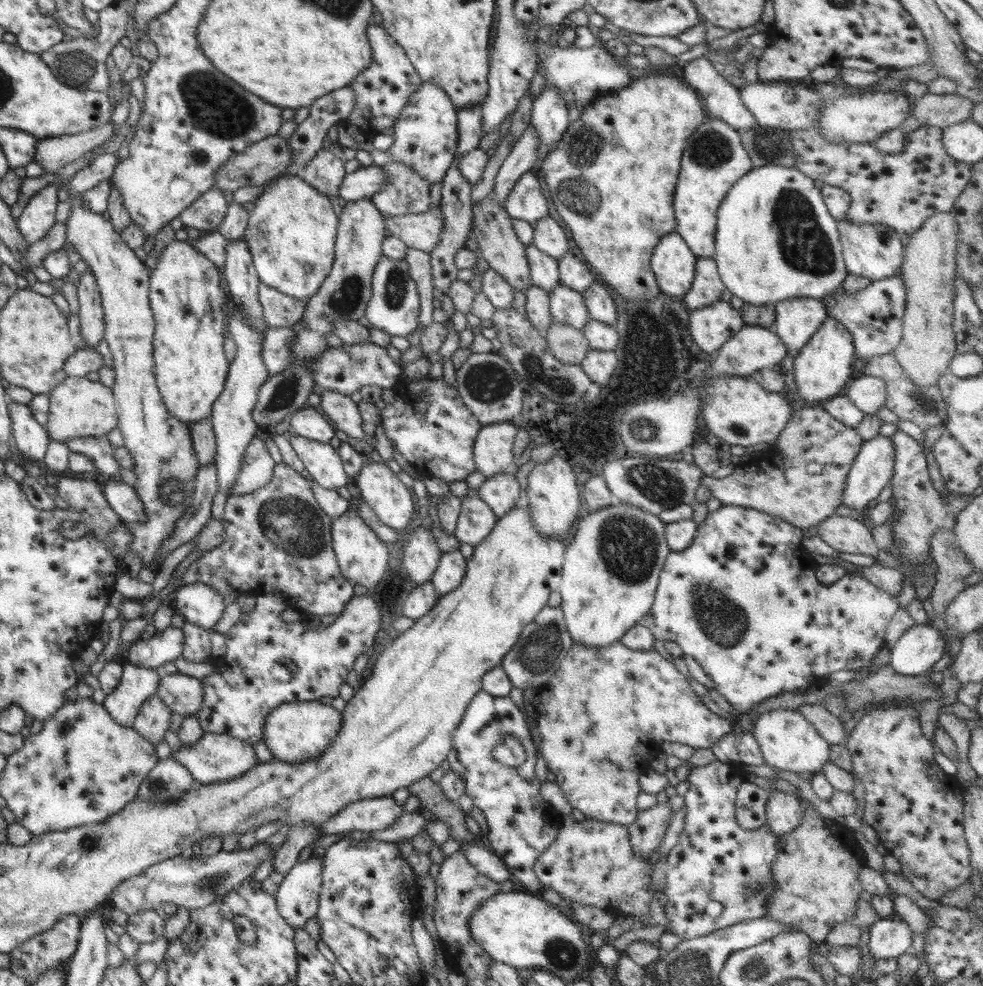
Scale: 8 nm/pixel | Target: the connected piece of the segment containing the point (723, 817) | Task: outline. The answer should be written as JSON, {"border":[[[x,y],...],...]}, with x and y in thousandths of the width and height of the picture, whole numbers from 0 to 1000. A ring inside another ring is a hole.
{"border":[[[722,773],[702,781],[699,793],[702,799],[698,803],[696,841],[692,846],[690,856],[678,867],[678,917],[673,917],[677,929],[684,937],[684,945],[693,953],[702,953],[709,949],[722,947],[733,941],[751,937],[757,933],[769,933],[779,928],[779,916],[789,903],[786,876],[790,870],[791,851],[780,837],[759,843],[751,838],[749,833],[749,805],[751,798],[758,791],[757,782],[753,776],[732,773]],[[722,915],[731,915],[736,925],[731,931],[718,925]]]}

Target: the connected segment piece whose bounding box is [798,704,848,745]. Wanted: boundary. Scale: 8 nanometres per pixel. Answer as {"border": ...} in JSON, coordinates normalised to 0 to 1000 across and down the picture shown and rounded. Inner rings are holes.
{"border":[[[817,714],[812,720],[828,735],[843,756],[860,755],[863,744],[859,739],[859,732],[844,723],[837,714]]]}

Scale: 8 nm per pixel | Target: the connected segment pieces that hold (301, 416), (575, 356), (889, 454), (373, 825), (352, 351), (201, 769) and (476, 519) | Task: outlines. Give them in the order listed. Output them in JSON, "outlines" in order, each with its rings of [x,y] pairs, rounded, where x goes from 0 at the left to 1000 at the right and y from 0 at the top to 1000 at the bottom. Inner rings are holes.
{"outlines":[[[[317,412],[303,416],[297,421],[295,438],[307,444],[336,449],[341,443],[340,434],[334,430],[333,424],[322,418]]],[[[562,327],[553,342],[560,358],[573,369],[591,370],[598,357],[602,355],[591,335],[570,327]]],[[[893,440],[887,446],[879,447],[863,480],[857,512],[868,515],[875,523],[881,520],[890,506],[897,501],[897,497],[905,492],[906,485],[909,483],[909,470],[910,454],[905,443]]],[[[398,807],[367,810],[351,818],[346,825],[336,828],[327,837],[328,843],[332,847],[388,843],[401,837],[409,823],[410,819]]],[[[376,347],[366,349],[348,349],[346,353],[332,353],[332,357],[315,369],[320,388],[330,397],[342,397],[350,402],[366,396],[368,391],[386,391],[399,394],[409,381],[408,371],[405,371],[394,359],[394,353]]],[[[209,742],[200,754],[185,756],[180,762],[175,763],[174,769],[191,780],[200,795],[216,795],[242,789],[254,783],[254,779],[258,779],[260,775],[266,774],[260,768],[256,755],[232,745],[215,742]]],[[[472,503],[469,506],[469,518],[461,543],[472,552],[483,555],[498,542],[506,523],[494,508],[485,503]]]]}

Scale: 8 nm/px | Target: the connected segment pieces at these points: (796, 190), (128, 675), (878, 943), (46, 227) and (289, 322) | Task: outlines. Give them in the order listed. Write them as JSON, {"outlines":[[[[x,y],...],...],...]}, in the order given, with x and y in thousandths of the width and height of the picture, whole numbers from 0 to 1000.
{"outlines":[[[[782,166],[754,178],[730,210],[727,251],[725,263],[738,293],[765,310],[804,302],[838,303],[855,295],[857,286],[865,279],[858,263],[851,226],[839,208],[835,193],[828,188],[827,181],[810,169]]],[[[124,671],[125,683],[120,696],[109,704],[104,716],[124,736],[134,737],[144,713],[159,705],[165,680]]],[[[906,930],[886,938],[883,959],[889,974],[913,972],[928,960],[929,943],[922,934]]],[[[50,185],[28,204],[18,220],[18,233],[30,248],[43,243],[54,230],[60,205],[58,197],[58,189]]],[[[264,288],[262,306],[267,310],[267,325],[272,333],[300,333],[307,324],[314,302],[299,302]]]]}

